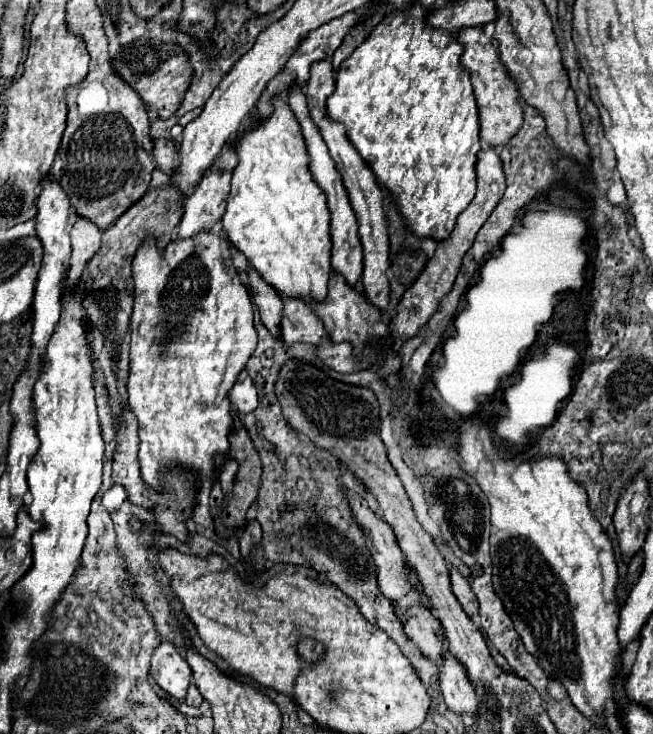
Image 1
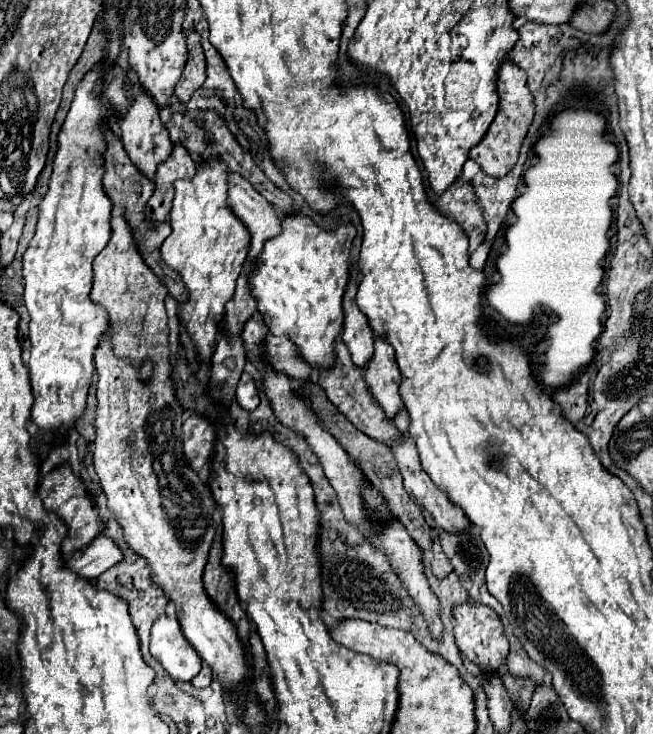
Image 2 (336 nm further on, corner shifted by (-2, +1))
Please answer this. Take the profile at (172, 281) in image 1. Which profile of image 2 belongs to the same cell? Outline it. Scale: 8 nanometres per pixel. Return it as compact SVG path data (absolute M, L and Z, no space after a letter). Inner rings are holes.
M205 161L205 165L201 165L195 173L193 179L179 179L175 183L175 199L173 199L173 209L171 209L171 229L173 233L165 239L163 247L161 247L161 257L163 261L181 273L183 283L189 291L189 301L179 305L181 313L179 319L183 323L185 333L189 335L189 339L195 341L195 349L199 355L205 355L205 363L209 363L209 355L213 355L213 341L217 339L217 323L223 319L225 315L225 305L227 301L233 297L235 291L235 281L243 269L243 263L247 259L249 253L249 231L245 231L245 227L241 225L241 221L237 221L237 217L233 217L233 213L229 213L227 207L227 179L229 179L229 167L223 161Z

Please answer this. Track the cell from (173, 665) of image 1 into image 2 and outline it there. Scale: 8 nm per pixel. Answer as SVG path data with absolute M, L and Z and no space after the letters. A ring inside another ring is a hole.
M161 615L151 629L151 655L175 681L191 681L201 669L197 651L185 641L179 621L169 615Z

